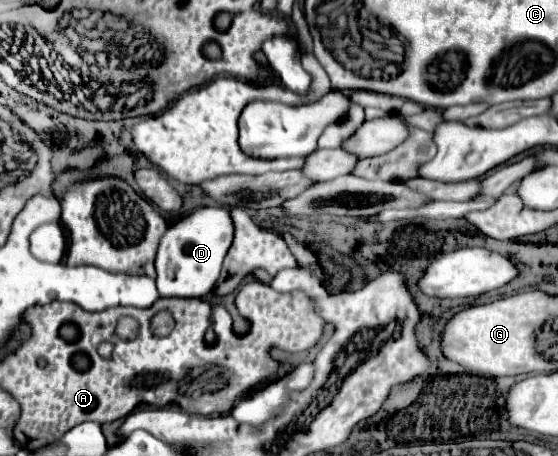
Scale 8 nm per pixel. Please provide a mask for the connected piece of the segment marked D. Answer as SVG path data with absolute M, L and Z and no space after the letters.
M202 207L170 225L160 239L156 255L156 287L160 295L186 299L208 295L220 275L224 255L232 245L232 229L226 207Z

